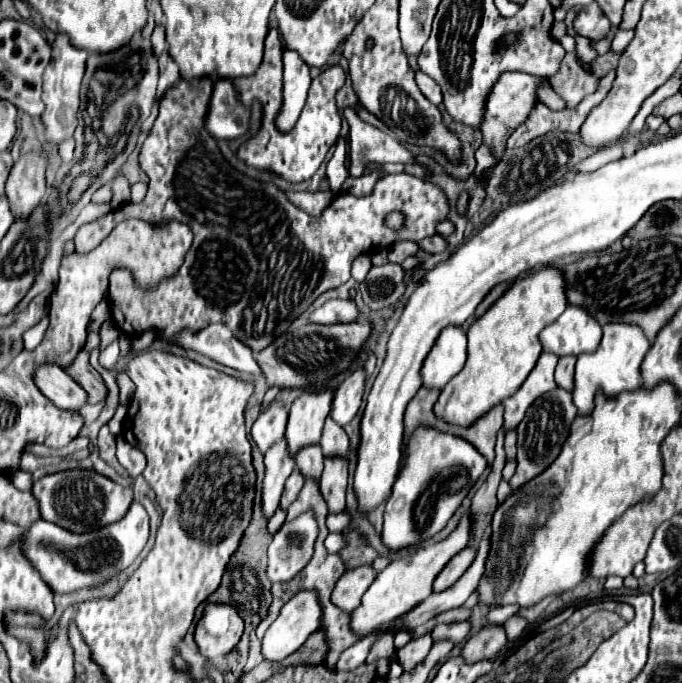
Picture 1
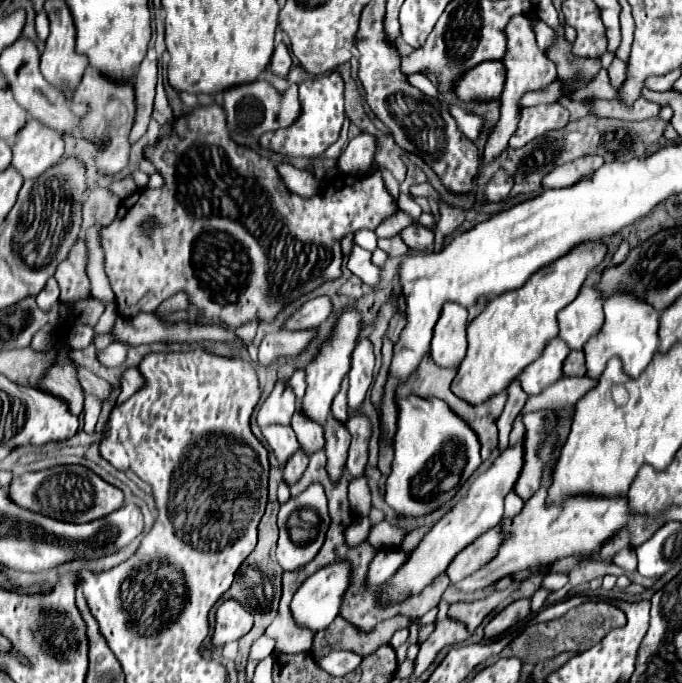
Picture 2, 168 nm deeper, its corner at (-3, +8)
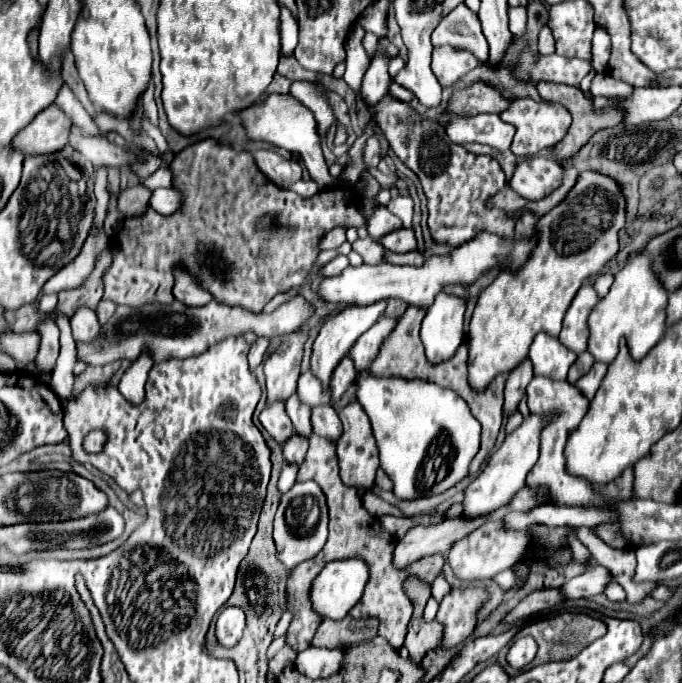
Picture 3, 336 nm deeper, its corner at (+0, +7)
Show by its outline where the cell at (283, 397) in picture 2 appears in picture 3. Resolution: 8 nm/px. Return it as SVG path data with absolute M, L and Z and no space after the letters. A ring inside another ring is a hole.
M296 332L288 348L284 352L272 352L268 360L264 362L264 374L266 374L266 390L268 390L268 404L274 400L286 402L294 390L296 390L296 380L300 376L300 360L302 360L302 350L304 350L306 334Z

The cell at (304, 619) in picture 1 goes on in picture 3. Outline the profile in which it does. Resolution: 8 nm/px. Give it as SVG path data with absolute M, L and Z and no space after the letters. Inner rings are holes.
M346 558L346 560L326 562L326 566L314 578L312 588L310 588L310 602L312 602L314 612L320 618L342 620L348 614L348 610L360 600L366 580L368 580L368 566L362 558Z

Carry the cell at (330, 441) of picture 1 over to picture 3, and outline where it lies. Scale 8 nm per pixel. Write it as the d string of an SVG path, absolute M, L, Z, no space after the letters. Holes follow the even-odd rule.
M346 356L346 358L342 358L342 362L336 366L336 370L332 374L332 382L330 382L332 400L330 400L330 404L336 404L344 396L344 392L354 384L354 380L356 380L356 370L354 370L352 360Z

